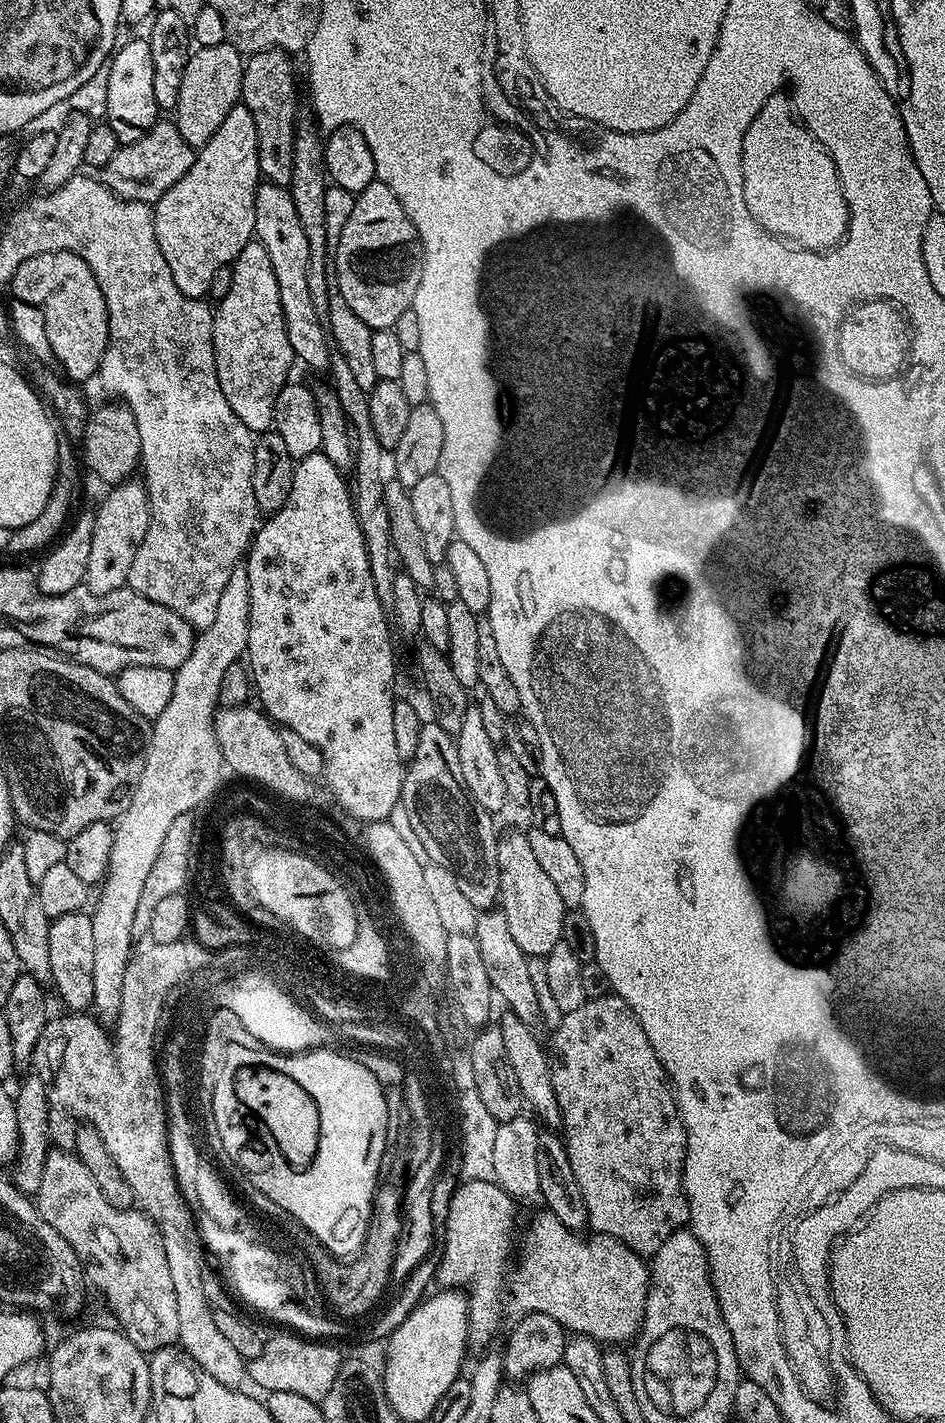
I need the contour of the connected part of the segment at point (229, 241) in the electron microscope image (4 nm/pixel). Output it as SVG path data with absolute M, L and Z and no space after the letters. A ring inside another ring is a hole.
M241 102L226 114L214 138L198 149L194 166L154 205L154 234L182 294L207 297L210 282L214 282L214 270L231 264L253 239L254 198L261 182L258 130L254 130L250 110Z

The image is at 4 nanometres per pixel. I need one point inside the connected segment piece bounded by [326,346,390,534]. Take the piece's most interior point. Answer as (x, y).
(369, 490)

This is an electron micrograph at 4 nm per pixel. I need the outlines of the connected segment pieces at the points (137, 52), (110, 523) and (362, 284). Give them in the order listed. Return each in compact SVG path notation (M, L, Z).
M147 39L128 40L119 45L106 68L108 85L104 88L104 112L110 130L121 144L129 144L155 126L162 110L154 102L154 58L150 58Z
M129 478L122 484L109 487L107 491L100 509L95 509L94 512L90 563L86 565L83 583L83 587L91 590L96 596L110 594L110 590L118 590L127 585L134 554L138 554L138 546L142 538L146 538L146 530L150 526L148 491L139 479Z
M372 180L366 190L355 193L352 209L340 228L340 237L334 240L334 288L346 298L346 306L372 329L392 328L398 318L412 307L424 269L424 245L416 232L414 222L406 214L402 202L380 180Z

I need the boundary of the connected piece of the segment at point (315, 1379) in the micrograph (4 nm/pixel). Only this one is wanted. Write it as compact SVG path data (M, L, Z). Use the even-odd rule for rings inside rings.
M303 1335L268 1336L262 1346L262 1354L258 1358L247 1361L246 1376L265 1393L278 1390L290 1390L290 1394L299 1394L302 1398L322 1402L326 1394L330 1394L330 1386L334 1386L334 1378L338 1378L338 1370L342 1363L342 1355L336 1348L328 1344L315 1344L312 1340L303 1340Z

